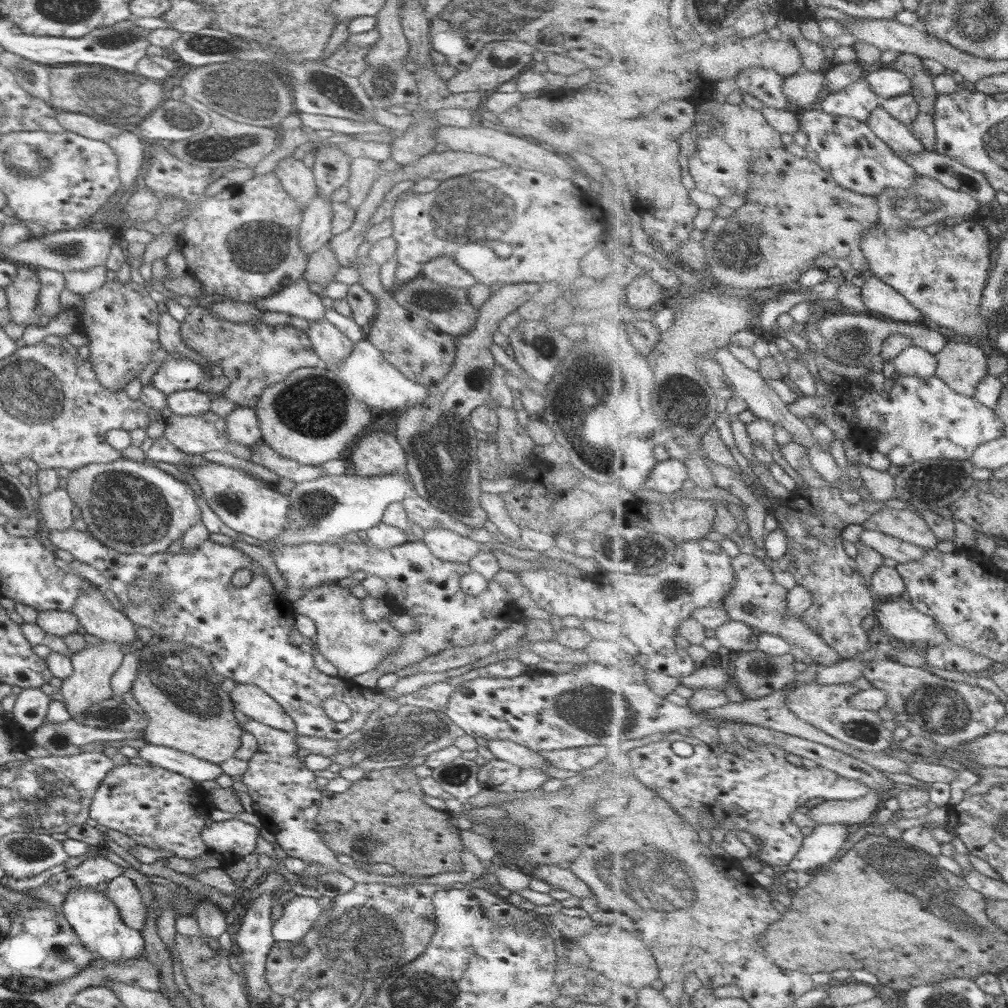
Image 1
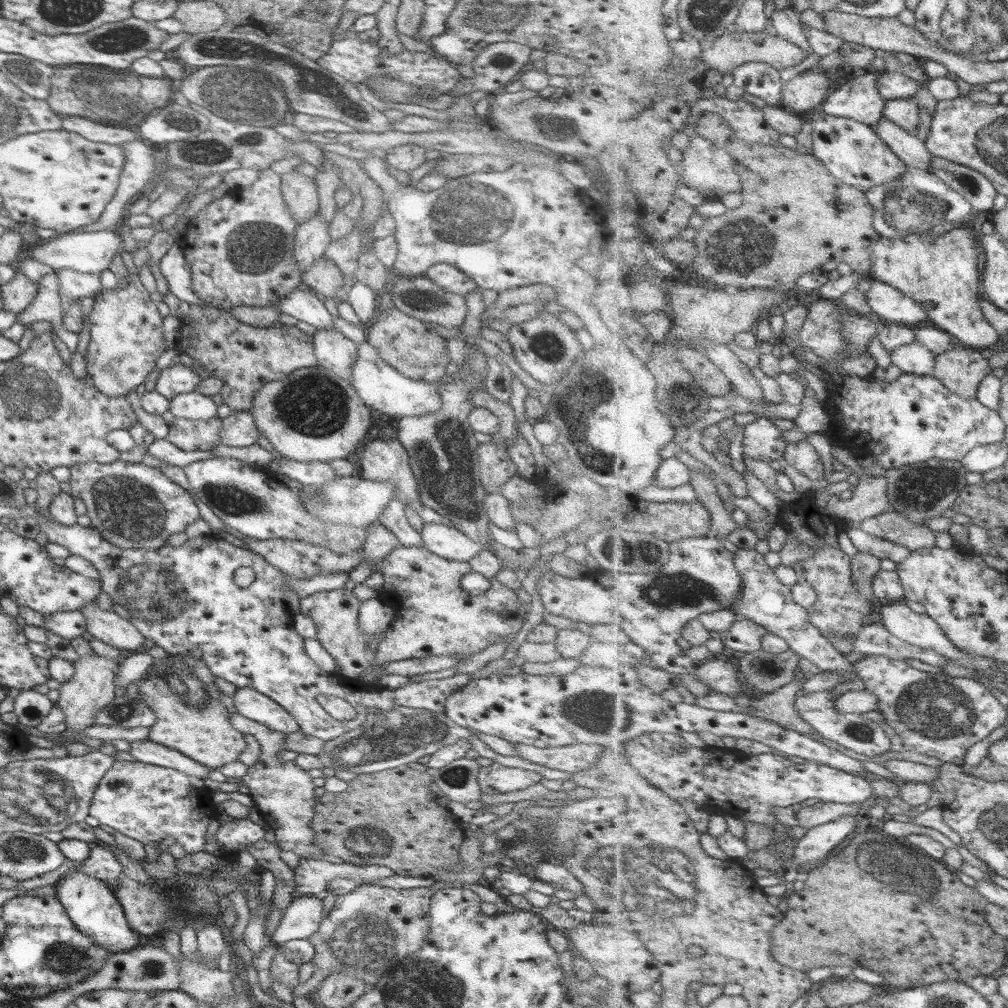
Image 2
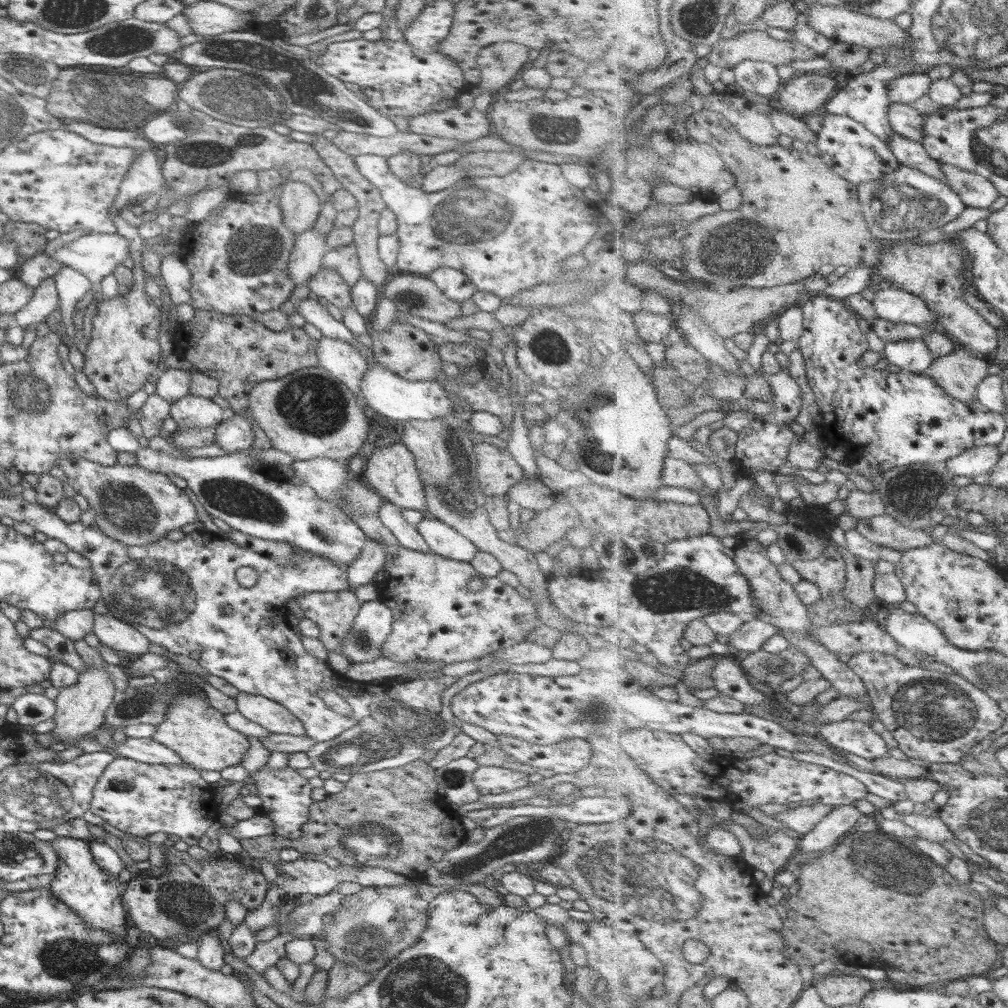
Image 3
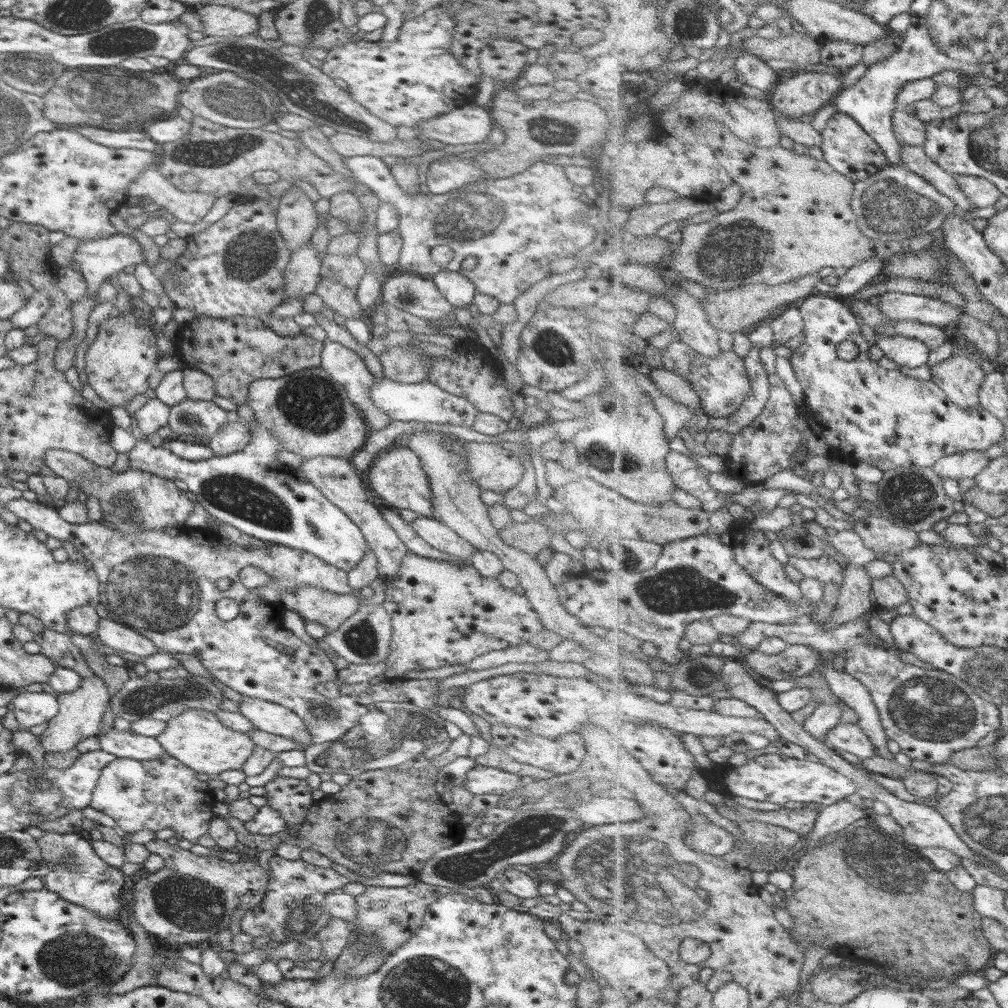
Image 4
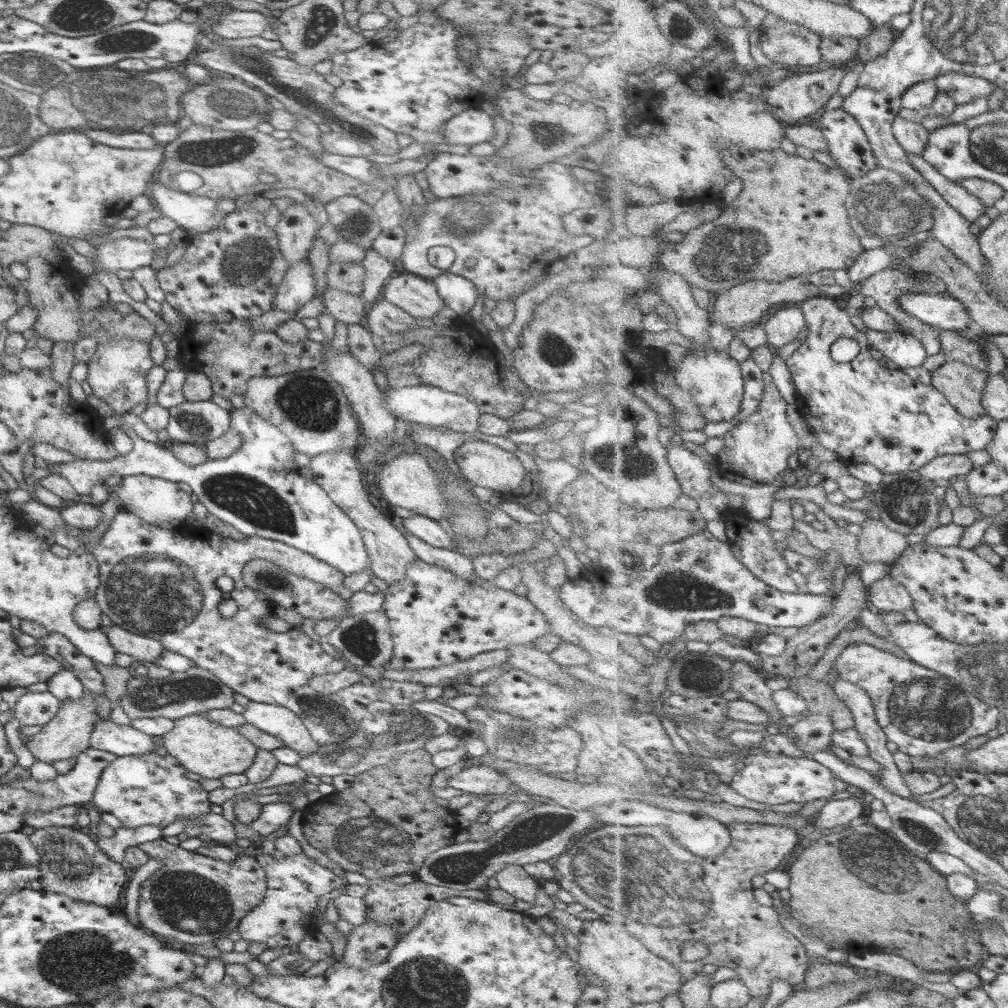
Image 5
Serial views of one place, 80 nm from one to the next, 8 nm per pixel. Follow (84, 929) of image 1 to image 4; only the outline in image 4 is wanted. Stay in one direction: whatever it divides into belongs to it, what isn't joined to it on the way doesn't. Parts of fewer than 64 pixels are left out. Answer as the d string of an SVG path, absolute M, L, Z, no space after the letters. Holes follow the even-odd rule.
M46 832L41 838L35 839L41 850L41 858L47 861L49 873L44 877L44 888L59 898L85 909L101 919L119 921L118 912L121 910L121 888L124 876L119 869L115 869L101 861L90 846L86 835L75 832L57 834Z

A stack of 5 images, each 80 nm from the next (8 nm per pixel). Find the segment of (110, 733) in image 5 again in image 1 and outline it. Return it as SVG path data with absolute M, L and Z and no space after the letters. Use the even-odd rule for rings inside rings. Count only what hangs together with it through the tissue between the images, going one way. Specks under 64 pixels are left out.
M145 744L137 749L137 752L143 760L159 768L183 775L196 783L203 782L203 780L215 780L222 773L218 764L211 764L190 754L164 746Z

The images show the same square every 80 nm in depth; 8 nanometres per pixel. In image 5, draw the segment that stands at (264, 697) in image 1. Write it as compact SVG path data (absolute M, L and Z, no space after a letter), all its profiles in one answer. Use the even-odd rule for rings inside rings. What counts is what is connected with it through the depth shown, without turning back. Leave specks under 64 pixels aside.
M249 701L241 716L247 724L278 738L301 759L318 747L302 720L282 706Z

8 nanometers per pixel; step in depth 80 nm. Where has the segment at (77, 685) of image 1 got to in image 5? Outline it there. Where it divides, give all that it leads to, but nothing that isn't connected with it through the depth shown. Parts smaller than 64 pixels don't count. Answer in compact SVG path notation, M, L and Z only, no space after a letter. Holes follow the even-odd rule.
M84 691L80 699L62 700L55 716L24 745L31 752L34 760L41 760L49 764L54 760L75 757L77 753L83 752L88 747L90 736L99 719L95 710L97 708L95 707L93 693L89 691Z

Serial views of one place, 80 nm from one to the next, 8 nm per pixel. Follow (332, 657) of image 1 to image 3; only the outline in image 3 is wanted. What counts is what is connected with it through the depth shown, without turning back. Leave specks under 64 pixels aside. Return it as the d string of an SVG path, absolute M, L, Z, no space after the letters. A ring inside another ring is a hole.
M353 589L339 592L308 592L299 596L294 595L294 598L296 598L299 608L303 611L303 616L318 626L318 640L325 651L327 653L339 653L339 645L349 632L353 619L362 605L353 594Z

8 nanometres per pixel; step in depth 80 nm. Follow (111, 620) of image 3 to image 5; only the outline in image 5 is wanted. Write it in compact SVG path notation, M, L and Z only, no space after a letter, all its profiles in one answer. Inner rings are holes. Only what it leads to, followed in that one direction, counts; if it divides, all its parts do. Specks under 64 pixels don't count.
M111 624L107 625L106 629L100 628L107 641L109 641L109 645L117 653L133 657L135 664L138 661L154 664L154 660L157 657L161 657L164 650L158 641L127 632L120 626Z

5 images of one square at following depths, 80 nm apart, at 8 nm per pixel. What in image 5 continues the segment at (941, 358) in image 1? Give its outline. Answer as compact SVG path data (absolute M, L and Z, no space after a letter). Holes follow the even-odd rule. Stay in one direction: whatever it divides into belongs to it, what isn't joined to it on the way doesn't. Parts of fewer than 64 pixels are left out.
M947 362L932 372L932 386L946 395L947 400L967 418L985 416L983 394L988 374L963 362Z

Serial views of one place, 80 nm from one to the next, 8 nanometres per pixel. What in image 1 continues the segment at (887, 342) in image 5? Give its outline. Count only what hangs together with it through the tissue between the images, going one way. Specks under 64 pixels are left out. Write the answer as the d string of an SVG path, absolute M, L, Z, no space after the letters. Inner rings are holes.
M913 344L903 349L893 363L899 375L918 378L933 377L938 366L936 355Z

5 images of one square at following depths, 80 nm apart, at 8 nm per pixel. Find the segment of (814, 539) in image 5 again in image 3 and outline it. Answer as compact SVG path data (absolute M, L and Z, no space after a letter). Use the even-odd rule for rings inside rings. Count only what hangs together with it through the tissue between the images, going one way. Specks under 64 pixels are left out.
M856 528L848 530L844 533L844 536L845 548L859 558L872 560L874 563L885 559L893 564L901 560L902 551L874 543L871 539L863 536Z

